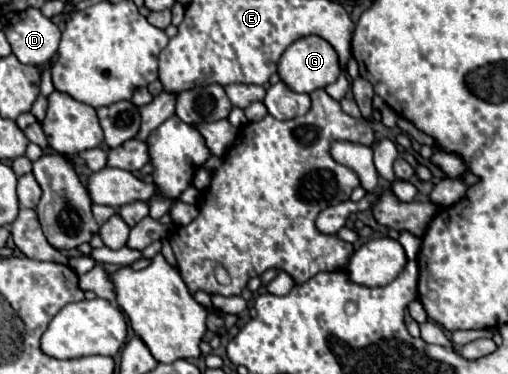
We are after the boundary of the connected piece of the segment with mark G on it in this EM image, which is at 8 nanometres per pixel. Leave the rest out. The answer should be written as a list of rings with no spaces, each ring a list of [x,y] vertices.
[[[304,36],[298,38],[294,44],[290,44],[284,54],[278,60],[278,76],[280,80],[294,92],[306,92],[310,94],[316,88],[324,88],[338,80],[340,76],[340,64],[336,50],[320,36]]]

